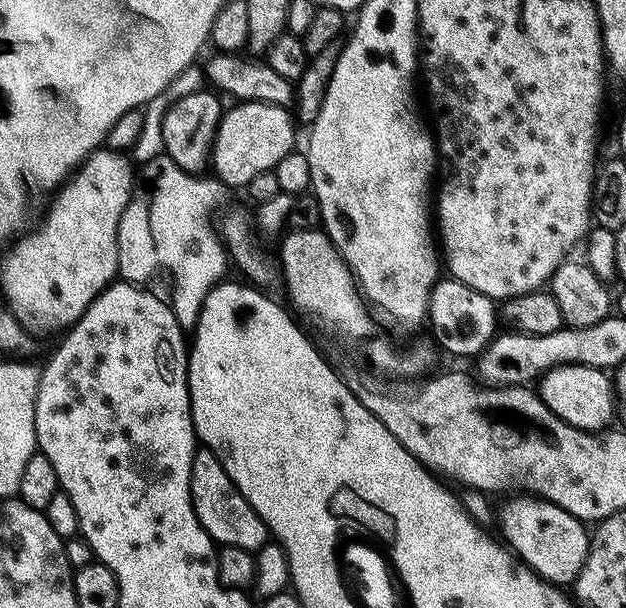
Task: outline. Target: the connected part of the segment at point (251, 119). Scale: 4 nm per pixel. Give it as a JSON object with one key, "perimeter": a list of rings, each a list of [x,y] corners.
{"perimeter":[[[241,101],[233,106],[235,106],[234,109],[226,108],[222,112],[221,121],[217,124],[217,131],[213,134],[211,169],[213,165],[212,172],[217,180],[222,181],[226,187],[233,187],[233,185],[248,187],[251,179],[255,179],[255,175],[263,175],[263,171],[276,169],[279,159],[294,152],[293,140],[297,137],[296,131],[293,130],[295,121],[288,108],[272,105],[269,102]]]}

